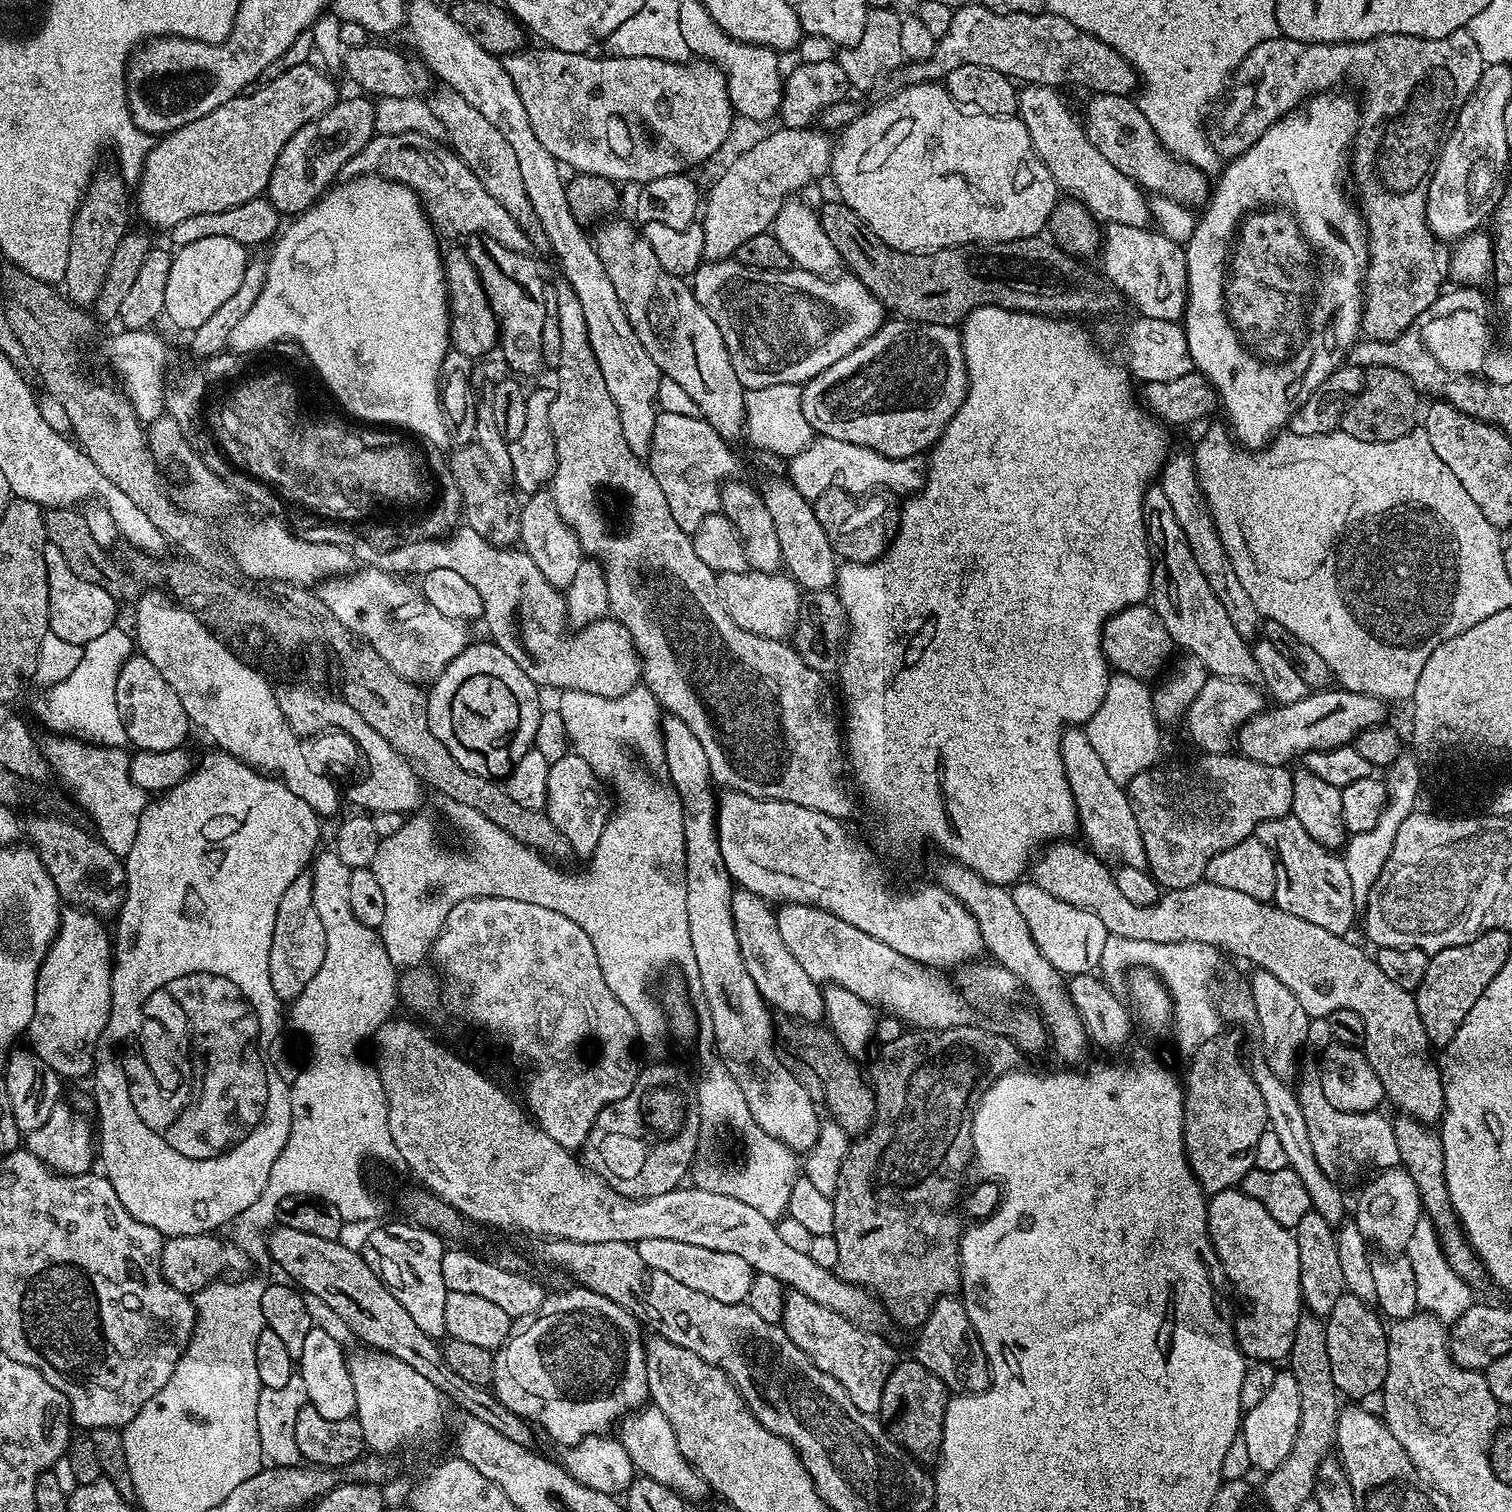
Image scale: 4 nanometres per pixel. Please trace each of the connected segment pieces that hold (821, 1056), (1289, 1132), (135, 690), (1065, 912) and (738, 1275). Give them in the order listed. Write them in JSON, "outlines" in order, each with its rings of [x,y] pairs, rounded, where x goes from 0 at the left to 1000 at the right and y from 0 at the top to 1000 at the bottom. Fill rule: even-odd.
{"outlines":[[[[537,679],[537,690],[532,690],[532,699],[529,702],[541,712],[544,717],[544,726],[552,742],[562,751],[571,751],[579,741],[579,726],[577,718],[571,714],[565,700],[560,695],[552,696],[547,682]]],[[[831,694],[827,700],[827,708],[832,721],[835,721],[835,729],[837,729],[837,734],[840,741],[840,748],[845,750],[848,755],[848,759],[851,760],[852,769],[861,779],[864,787],[868,793],[868,799],[872,803],[878,805],[882,808],[886,808],[889,804],[889,791],[882,778],[877,777],[867,761],[866,750],[864,749],[864,741],[862,739],[861,734],[855,720],[848,713],[845,712],[838,704],[838,700],[835,695]]],[[[88,433],[82,437],[77,446],[77,466],[87,494],[94,497],[109,497],[120,494],[124,487],[126,477],[120,462],[115,454],[107,448],[104,440],[95,433]]],[[[685,583],[677,584],[673,584],[669,591],[690,633],[704,644],[720,644],[727,641],[729,628],[734,618],[731,612],[729,612],[729,607],[721,602],[700,595]]],[[[427,819],[421,821],[419,825],[431,839],[443,843],[443,845],[448,845],[448,848],[456,851],[458,853],[462,853],[481,862],[491,862],[494,860],[499,841],[487,829],[473,828],[464,824],[454,823],[454,821],[443,821],[440,819]]]]}

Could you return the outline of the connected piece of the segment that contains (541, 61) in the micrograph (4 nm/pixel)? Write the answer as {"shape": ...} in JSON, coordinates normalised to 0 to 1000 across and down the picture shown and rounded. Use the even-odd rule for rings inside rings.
{"shape":[[[362,30],[358,31],[358,34],[349,34],[350,33],[345,33],[339,36],[333,38],[332,42],[333,46],[337,49],[337,52],[340,54],[340,57],[343,60],[343,62],[345,65],[345,67],[348,70],[348,73],[358,73],[359,74],[365,74],[367,71],[397,71],[399,74],[403,73],[409,73],[413,77],[417,78],[419,80],[424,79],[429,85],[432,85],[435,89],[439,90],[439,93],[442,95],[445,95],[451,103],[455,106],[468,106],[476,97],[479,95],[481,87],[479,85],[479,81],[483,80],[485,77],[481,74],[481,71],[483,69],[483,65],[481,63],[482,54],[480,52],[479,48],[477,47],[473,42],[471,41],[460,41],[463,42],[456,42],[457,41],[448,41],[446,40],[436,40],[435,38],[427,38],[427,37],[408,37],[407,38],[401,38],[402,40],[394,40],[392,36],[386,34],[372,34],[368,32]]]}

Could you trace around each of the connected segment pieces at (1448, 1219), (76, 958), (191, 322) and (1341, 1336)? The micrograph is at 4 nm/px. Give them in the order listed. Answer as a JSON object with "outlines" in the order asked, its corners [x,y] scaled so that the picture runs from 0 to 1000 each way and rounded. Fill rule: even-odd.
{"outlines":[[[[926,737],[924,739],[920,743],[926,766],[925,769],[930,772],[938,786],[940,798],[942,800],[942,804],[946,806],[950,815],[952,816],[952,823],[954,824],[954,828],[956,829],[959,837],[968,847],[974,849],[977,849],[976,847],[981,844],[981,837],[974,824],[970,822],[968,812],[960,800],[958,794],[958,783],[956,782],[956,767],[955,767],[952,752],[934,738]]],[[[50,599],[46,601],[48,601],[40,605],[40,616],[27,637],[26,647],[24,649],[21,690],[24,697],[32,700],[50,698],[58,693],[63,694],[66,690],[66,685],[70,681],[74,667],[75,624],[72,614],[71,616],[66,612],[65,605]]],[[[131,157],[131,160],[117,163],[112,176],[112,184],[110,184],[108,209],[124,218],[134,216],[134,213],[136,213],[149,197],[155,197],[157,189],[160,189],[165,171],[164,167],[165,165],[155,160],[155,157]]],[[[895,856],[888,856],[882,861],[876,877],[877,894],[880,896],[880,909],[882,909],[882,917],[887,924],[907,923],[909,921],[911,923],[915,917],[919,899],[916,874],[907,862]]]]}

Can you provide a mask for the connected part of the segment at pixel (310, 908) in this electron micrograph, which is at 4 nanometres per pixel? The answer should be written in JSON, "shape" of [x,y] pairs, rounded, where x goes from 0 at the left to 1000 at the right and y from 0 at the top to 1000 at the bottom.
{"shape":[[[200,578],[189,586],[181,607],[181,620],[179,623],[179,652],[181,652],[183,659],[186,663],[195,663],[200,655],[202,655],[205,647],[210,644],[210,639],[213,639],[215,632],[216,614],[208,601],[206,580]]]}

